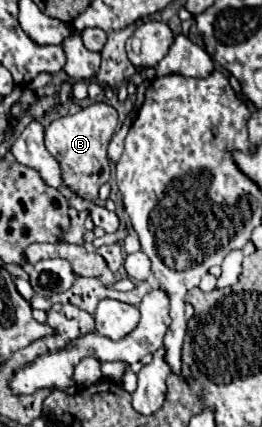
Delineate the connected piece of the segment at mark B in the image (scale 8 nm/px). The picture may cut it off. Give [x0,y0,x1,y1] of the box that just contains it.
[45,103,117,201]

